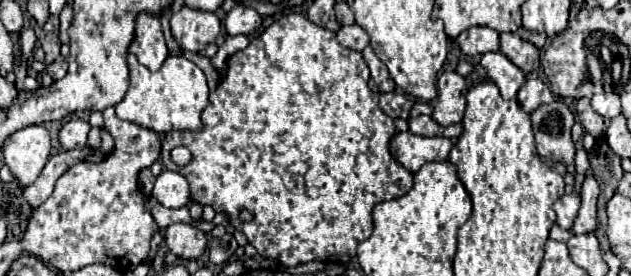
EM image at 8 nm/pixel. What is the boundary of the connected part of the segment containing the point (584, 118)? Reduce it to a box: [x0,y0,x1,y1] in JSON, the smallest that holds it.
[577,98,609,138]

